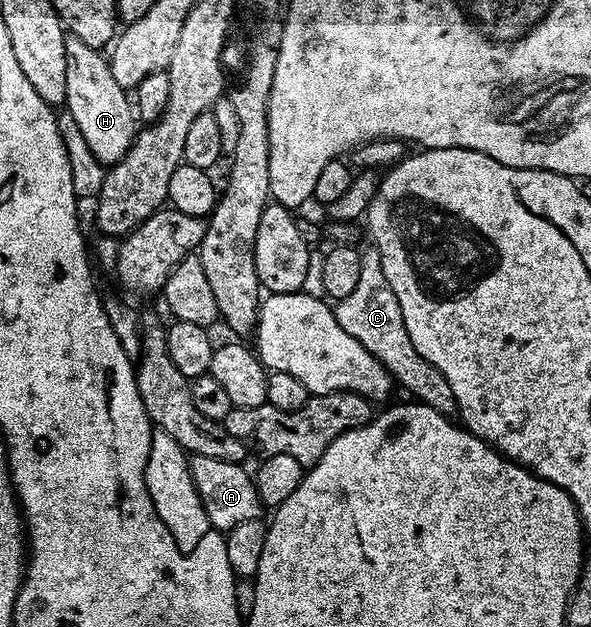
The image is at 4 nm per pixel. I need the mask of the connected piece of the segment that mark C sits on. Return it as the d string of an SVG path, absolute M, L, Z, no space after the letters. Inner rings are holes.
M374 245L363 248L358 285L348 297L335 304L334 310L342 329L354 337L358 345L365 347L391 373L393 380L412 394L409 396L413 400L430 405L430 409L447 416L457 410L450 381L414 349L414 341L410 341L410 333L406 333L406 321L402 321L402 305L398 305L398 297L394 297L394 289L390 289L390 281L386 281L386 273L382 273L382 261Z

